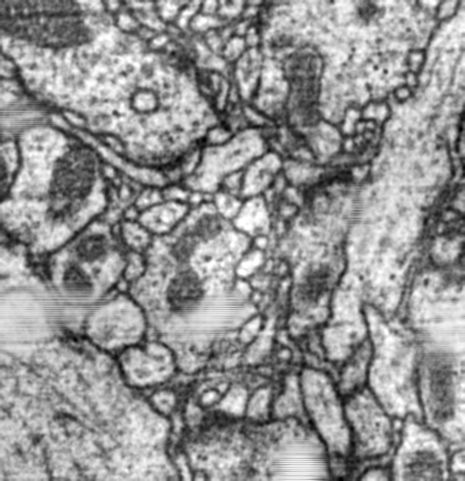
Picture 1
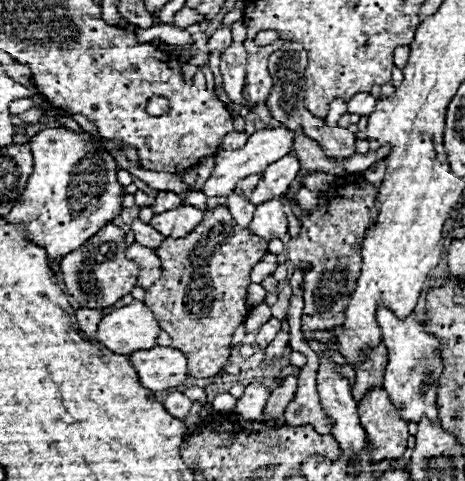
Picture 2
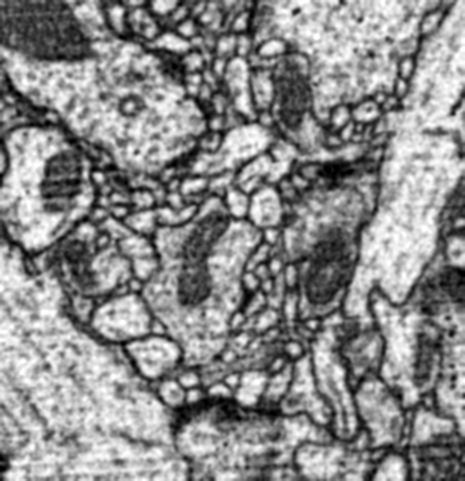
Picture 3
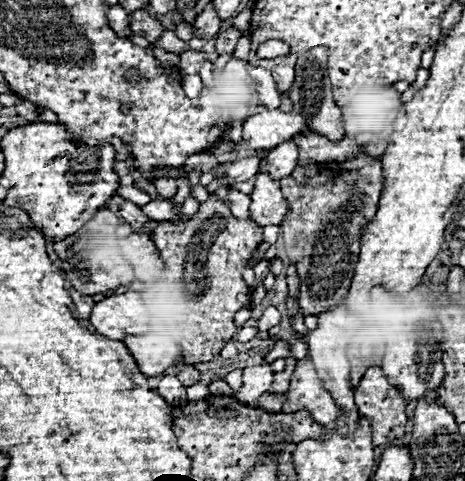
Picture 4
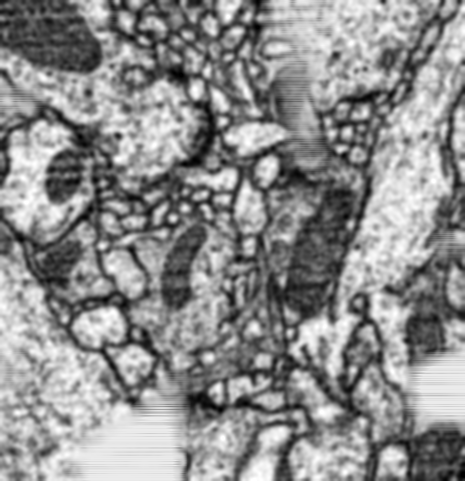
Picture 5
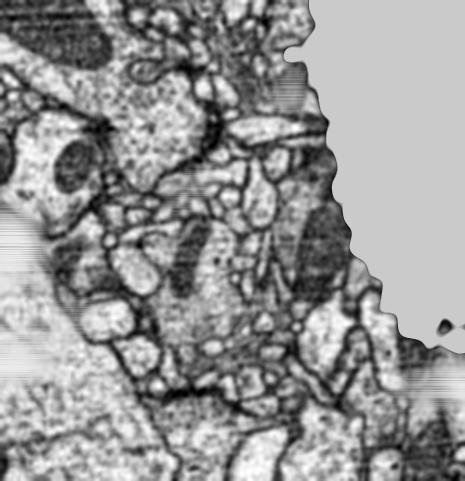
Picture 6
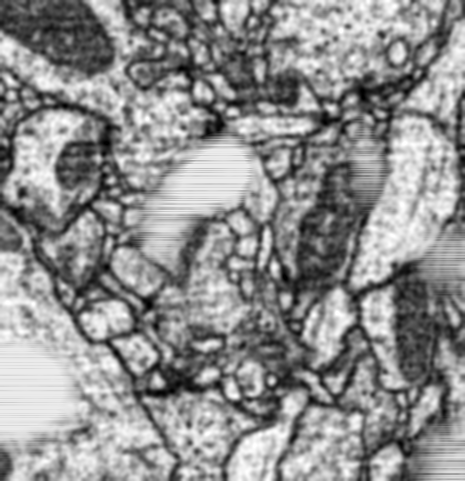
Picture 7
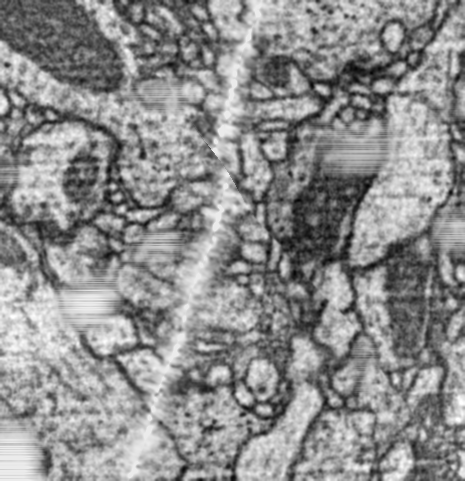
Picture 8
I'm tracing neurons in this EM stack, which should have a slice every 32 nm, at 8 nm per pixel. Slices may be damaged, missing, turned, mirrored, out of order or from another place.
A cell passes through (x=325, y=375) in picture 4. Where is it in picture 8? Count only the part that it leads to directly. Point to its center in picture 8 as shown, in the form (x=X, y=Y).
(x=331, y=292)

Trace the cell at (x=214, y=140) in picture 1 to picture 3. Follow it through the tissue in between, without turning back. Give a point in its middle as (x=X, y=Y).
(x=212, y=141)

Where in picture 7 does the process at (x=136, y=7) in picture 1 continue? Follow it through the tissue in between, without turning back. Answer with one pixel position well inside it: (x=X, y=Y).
(x=168, y=20)

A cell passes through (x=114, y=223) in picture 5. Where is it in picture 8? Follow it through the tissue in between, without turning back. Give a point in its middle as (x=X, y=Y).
(x=111, y=224)

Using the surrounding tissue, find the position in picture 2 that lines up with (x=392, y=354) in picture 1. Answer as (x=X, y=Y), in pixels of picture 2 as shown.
(x=407, y=359)

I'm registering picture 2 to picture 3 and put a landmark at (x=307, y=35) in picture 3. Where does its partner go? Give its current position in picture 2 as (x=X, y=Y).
(x=302, y=25)

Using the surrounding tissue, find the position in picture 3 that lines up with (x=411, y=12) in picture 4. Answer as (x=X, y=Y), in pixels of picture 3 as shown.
(x=390, y=23)

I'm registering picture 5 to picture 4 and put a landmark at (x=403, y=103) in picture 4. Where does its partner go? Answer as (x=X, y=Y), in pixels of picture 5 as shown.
(x=384, y=115)

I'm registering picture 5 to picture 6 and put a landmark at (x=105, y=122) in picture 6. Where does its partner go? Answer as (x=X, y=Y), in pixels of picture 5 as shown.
(x=97, y=128)

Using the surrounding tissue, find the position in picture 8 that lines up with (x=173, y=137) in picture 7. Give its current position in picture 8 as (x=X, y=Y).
(x=179, y=154)

